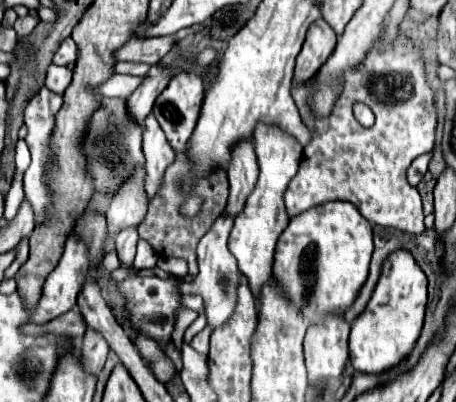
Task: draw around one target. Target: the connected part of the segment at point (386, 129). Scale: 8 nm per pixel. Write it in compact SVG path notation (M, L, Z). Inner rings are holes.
M382 35L368 53L368 59L364 59L364 67L356 67L348 75L336 111L328 119L320 119L320 123L308 123L316 131L316 139L304 147L300 169L284 193L288 217L296 217L326 201L348 201L372 225L392 227L412 235L424 233L420 193L406 181L406 169L418 155L430 153L434 147L434 93L426 83L418 49L400 37L386 51L380 49ZM356 101L370 105L374 111L376 123L370 129L354 119L352 105Z

